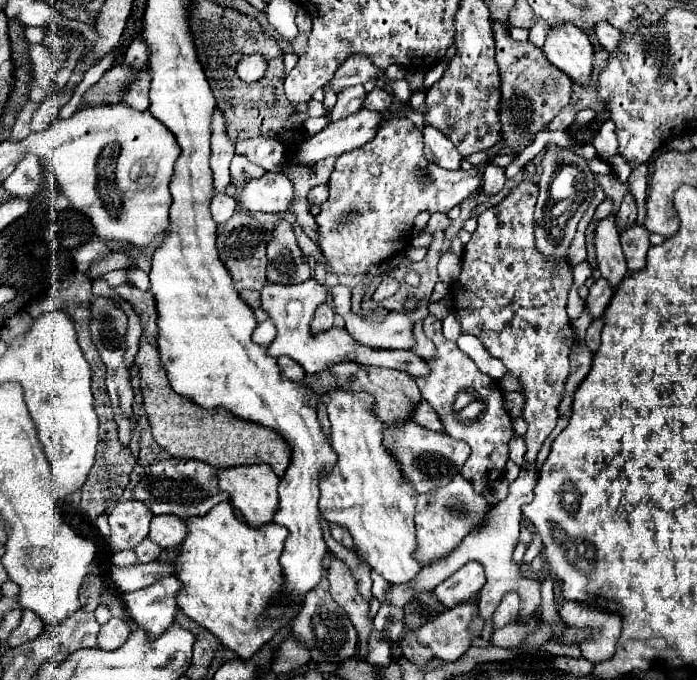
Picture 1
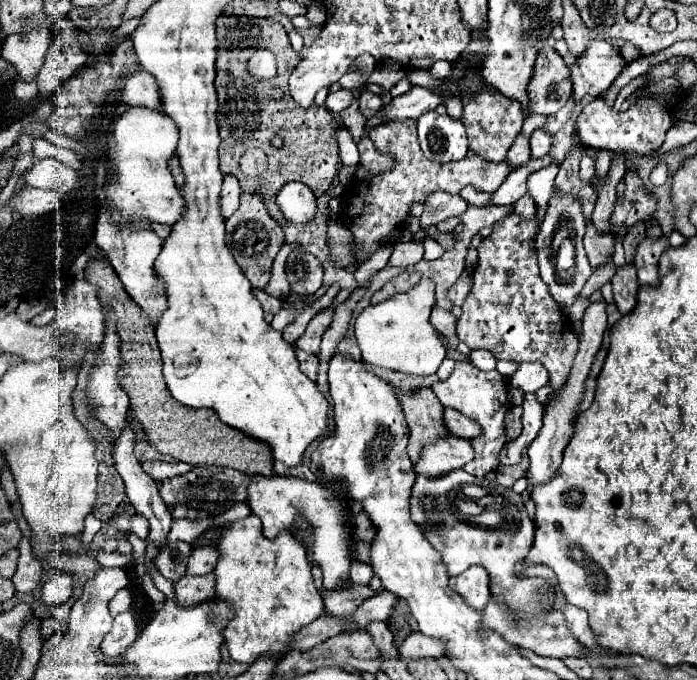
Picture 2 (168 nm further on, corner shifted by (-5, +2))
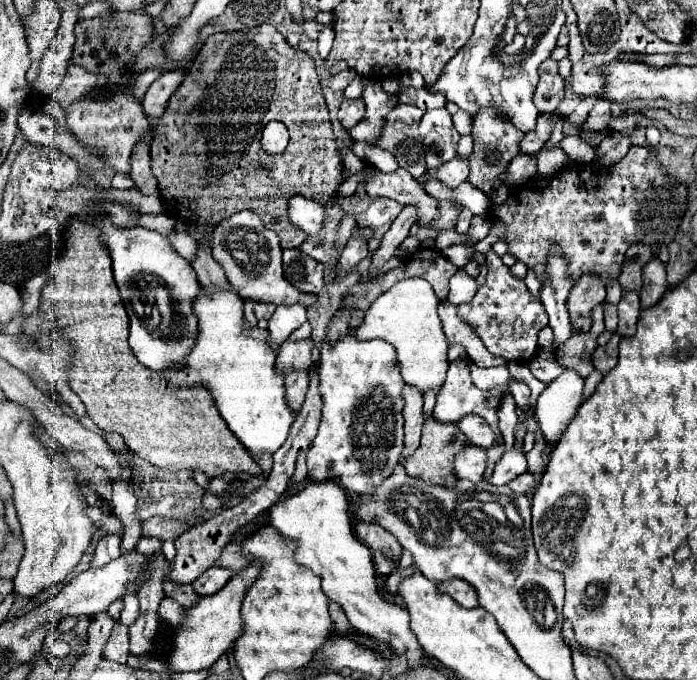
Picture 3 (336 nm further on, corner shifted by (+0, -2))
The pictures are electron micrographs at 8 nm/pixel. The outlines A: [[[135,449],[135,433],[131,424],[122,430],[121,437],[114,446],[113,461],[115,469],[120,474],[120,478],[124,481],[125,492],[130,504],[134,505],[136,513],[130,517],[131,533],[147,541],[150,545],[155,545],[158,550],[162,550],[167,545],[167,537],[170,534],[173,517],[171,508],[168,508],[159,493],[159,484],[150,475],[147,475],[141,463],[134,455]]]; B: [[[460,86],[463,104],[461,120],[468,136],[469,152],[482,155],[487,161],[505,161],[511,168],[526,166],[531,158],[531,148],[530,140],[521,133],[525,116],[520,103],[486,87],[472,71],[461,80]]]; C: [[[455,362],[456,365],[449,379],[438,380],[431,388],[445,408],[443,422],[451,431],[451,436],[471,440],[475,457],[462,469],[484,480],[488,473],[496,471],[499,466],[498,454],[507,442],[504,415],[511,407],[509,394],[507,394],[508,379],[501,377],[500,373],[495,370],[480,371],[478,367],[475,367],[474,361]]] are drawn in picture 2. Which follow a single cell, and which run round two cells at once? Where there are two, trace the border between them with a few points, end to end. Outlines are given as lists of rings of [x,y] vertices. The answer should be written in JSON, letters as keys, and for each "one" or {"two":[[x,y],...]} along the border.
{"A":{"two":[[137,512],[149,524],[149,532],[145,539]]},"B":{"two":[[520,133],[509,147],[505,160]]},"C":{"two":[[445,408],[455,408],[472,418],[481,427],[481,433],[471,440]]}}

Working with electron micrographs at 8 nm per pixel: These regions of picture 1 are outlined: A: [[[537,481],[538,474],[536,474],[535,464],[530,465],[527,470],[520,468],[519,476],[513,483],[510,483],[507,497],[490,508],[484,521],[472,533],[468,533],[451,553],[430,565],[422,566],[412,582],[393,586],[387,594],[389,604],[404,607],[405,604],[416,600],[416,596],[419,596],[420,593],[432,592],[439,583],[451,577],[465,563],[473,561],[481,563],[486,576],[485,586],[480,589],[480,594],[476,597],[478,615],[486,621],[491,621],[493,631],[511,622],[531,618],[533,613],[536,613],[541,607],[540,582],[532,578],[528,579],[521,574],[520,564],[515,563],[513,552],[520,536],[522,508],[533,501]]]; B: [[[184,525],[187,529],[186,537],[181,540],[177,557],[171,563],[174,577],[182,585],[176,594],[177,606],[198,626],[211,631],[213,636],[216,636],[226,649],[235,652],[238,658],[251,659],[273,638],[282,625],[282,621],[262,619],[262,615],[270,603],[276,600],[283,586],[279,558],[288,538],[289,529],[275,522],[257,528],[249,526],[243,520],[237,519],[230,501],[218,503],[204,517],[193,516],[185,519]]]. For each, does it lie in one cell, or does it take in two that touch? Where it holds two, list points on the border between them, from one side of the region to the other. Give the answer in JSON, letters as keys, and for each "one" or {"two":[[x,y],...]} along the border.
{"A":{"two":[[520,618],[520,597],[515,591],[510,590],[501,598],[490,620]]},"B":"one"}

